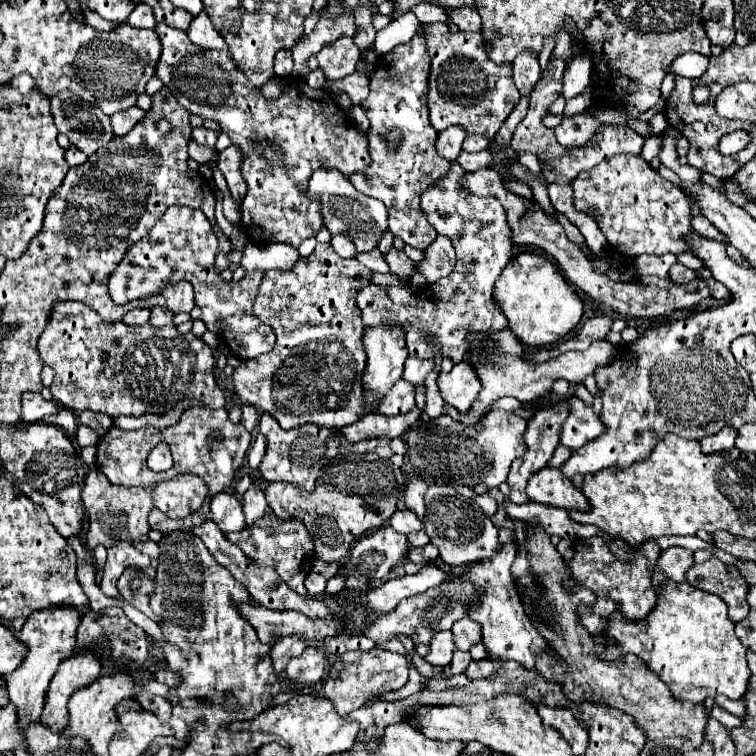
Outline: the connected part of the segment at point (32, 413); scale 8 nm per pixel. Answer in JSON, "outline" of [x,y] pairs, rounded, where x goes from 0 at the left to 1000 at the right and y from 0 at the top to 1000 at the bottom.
{"outline":[[[34,519],[29,521],[29,553],[26,558],[32,561],[42,561],[50,558],[66,548],[77,545],[77,534],[69,529],[58,529],[56,521],[50,519]]]}

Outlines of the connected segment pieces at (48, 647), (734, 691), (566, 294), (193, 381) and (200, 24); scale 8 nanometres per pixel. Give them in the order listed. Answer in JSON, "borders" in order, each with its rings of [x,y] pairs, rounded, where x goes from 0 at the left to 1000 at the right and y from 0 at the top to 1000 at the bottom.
{"borders":[[[[66,804],[66,807],[50,807],[37,815],[34,825],[26,833],[26,847],[34,852],[34,868],[29,878],[16,889],[8,892],[8,907],[13,918],[13,929],[24,939],[24,963],[37,966],[40,958],[53,947],[61,926],[61,913],[74,892],[82,870],[93,870],[98,865],[98,841],[106,823],[106,810],[93,804]]],[[[878,770],[865,807],[847,823],[831,823],[820,812],[810,812],[799,839],[815,844],[817,853],[803,854],[798,872],[816,873],[823,862],[841,865],[862,889],[873,892],[873,899],[878,899],[899,926],[926,931],[931,923],[947,923],[950,918],[979,926],[989,910],[989,857],[971,839],[971,823],[963,817],[960,796],[910,770]]],[[[690,333],[677,341],[653,376],[653,397],[664,407],[675,437],[698,458],[725,458],[746,447],[770,421],[772,405],[738,352],[720,339]]],[[[90,397],[77,399],[69,407],[66,426],[50,450],[50,466],[58,481],[71,489],[71,505],[66,511],[71,529],[101,545],[119,540],[146,550],[185,550],[193,545],[214,548],[251,526],[270,532],[275,540],[296,540],[299,534],[296,519],[283,500],[283,468],[278,458],[254,439],[235,439],[233,431],[204,434],[198,429],[169,431],[164,426],[140,426],[119,405]]],[[[267,13],[267,19],[262,19],[251,37],[249,37],[249,48],[259,61],[267,61],[270,66],[302,66],[299,53],[283,40],[275,19]]]]}

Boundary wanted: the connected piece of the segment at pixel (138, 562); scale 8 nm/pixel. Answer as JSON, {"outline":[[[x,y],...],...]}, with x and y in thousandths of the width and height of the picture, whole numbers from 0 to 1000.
{"outline":[[[156,717],[148,725],[143,725],[143,741],[135,757],[135,770],[132,770],[132,780],[143,788],[143,791],[156,791],[159,796],[164,796],[164,791],[159,791],[156,780],[153,780],[153,767],[159,765],[159,759],[164,757],[164,751],[185,750],[190,751],[200,746],[200,739],[190,735],[188,730],[183,730],[177,722],[172,722],[169,717]]]}

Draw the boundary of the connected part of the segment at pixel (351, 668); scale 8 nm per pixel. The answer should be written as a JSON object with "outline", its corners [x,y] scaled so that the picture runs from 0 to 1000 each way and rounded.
{"outline":[[[492,857],[492,860],[474,860],[474,862],[458,862],[447,868],[437,884],[437,892],[431,897],[431,923],[442,929],[442,937],[447,944],[458,947],[466,939],[476,937],[484,923],[497,918],[511,918],[529,913],[540,902],[540,873],[534,865]]]}

